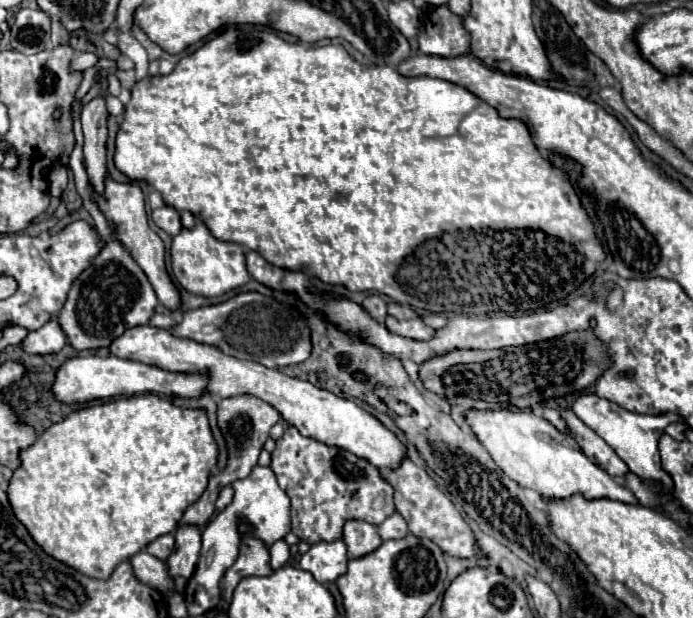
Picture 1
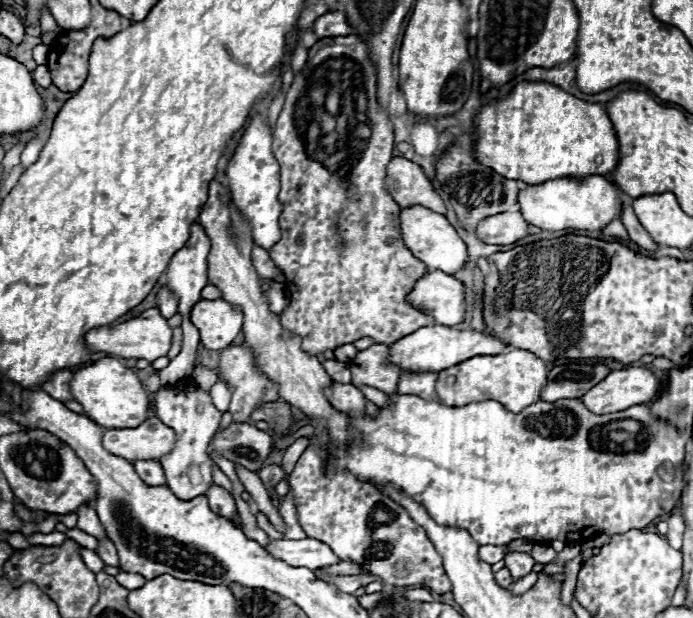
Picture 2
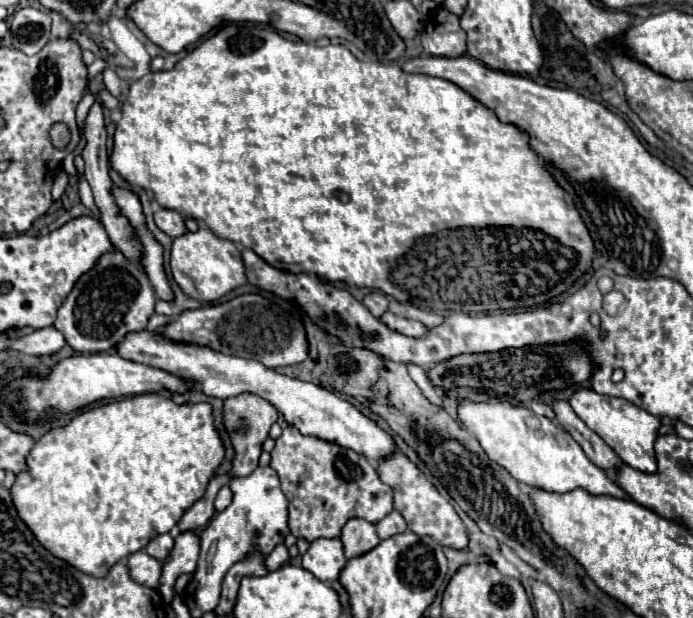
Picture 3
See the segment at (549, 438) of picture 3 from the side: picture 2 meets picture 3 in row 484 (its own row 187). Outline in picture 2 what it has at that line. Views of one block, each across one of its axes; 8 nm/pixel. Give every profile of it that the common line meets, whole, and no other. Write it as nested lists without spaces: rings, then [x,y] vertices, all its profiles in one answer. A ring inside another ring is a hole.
[[[588,176],[582,182],[570,178],[550,180],[538,186],[528,186],[518,194],[520,212],[528,224],[538,226],[542,230],[602,230],[614,220],[620,220],[622,206],[626,196],[620,188],[604,176]]]

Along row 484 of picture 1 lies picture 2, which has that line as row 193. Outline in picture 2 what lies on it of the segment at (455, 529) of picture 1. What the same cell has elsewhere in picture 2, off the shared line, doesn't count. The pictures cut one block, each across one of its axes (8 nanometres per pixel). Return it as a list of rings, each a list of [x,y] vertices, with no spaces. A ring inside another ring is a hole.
[[[392,158],[388,164],[388,180],[386,180],[394,200],[400,208],[422,206],[436,214],[446,216],[444,200],[432,188],[432,182],[422,172],[422,168],[406,158]]]

